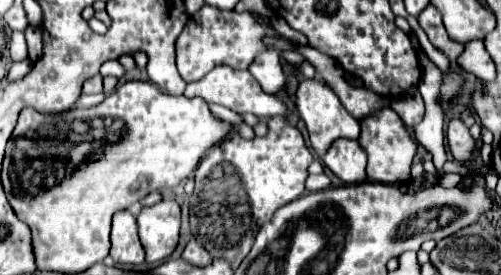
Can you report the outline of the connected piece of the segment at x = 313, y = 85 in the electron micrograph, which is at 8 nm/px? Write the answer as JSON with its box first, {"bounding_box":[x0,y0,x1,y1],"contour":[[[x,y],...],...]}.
{"bounding_box":[296,77,360,157],"contour":[[[318,77],[316,79],[304,79],[304,83],[298,85],[296,109],[302,117],[302,121],[306,123],[306,129],[308,129],[308,135],[310,135],[310,145],[314,147],[318,157],[322,157],[322,153],[326,153],[326,149],[330,149],[330,145],[336,139],[358,139],[358,135],[360,135],[358,119],[352,117],[342,107],[342,103],[334,95],[334,91],[330,87],[326,87],[326,83]]]}

